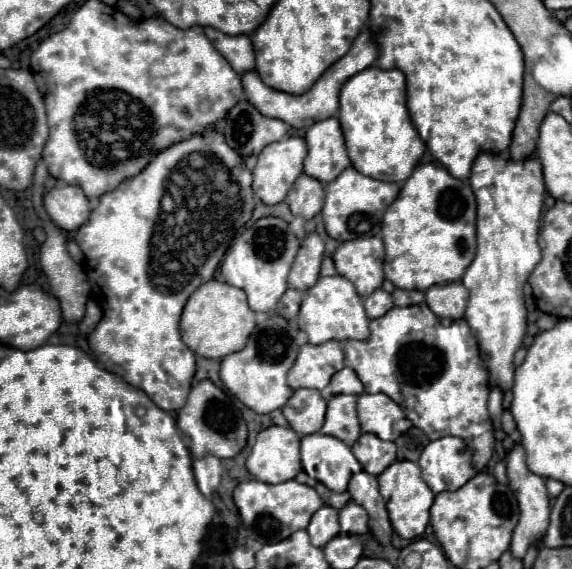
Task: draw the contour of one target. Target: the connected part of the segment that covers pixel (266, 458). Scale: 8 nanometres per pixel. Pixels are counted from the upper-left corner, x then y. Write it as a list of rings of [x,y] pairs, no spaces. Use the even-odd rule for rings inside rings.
[[[272,425],[258,433],[246,459],[250,475],[264,483],[284,483],[302,471],[300,439],[290,427]]]

